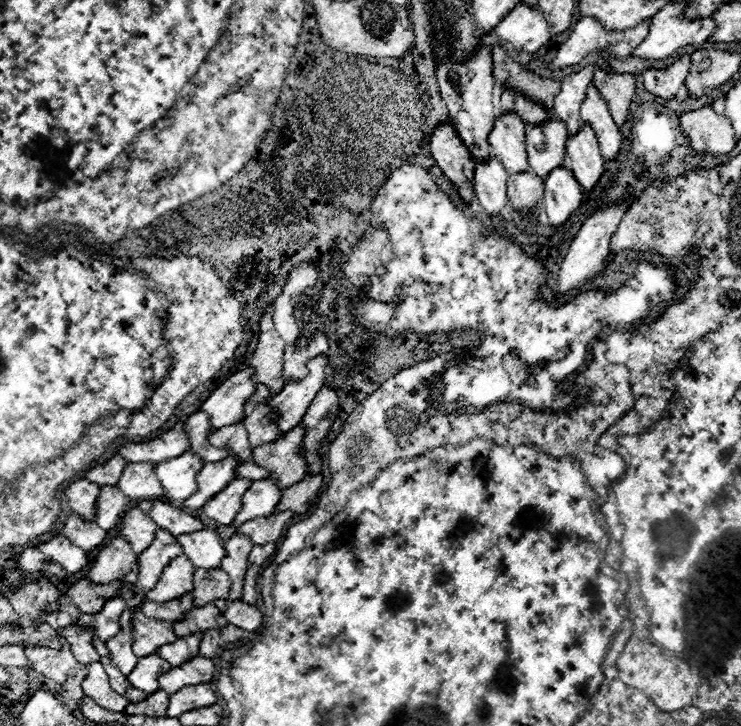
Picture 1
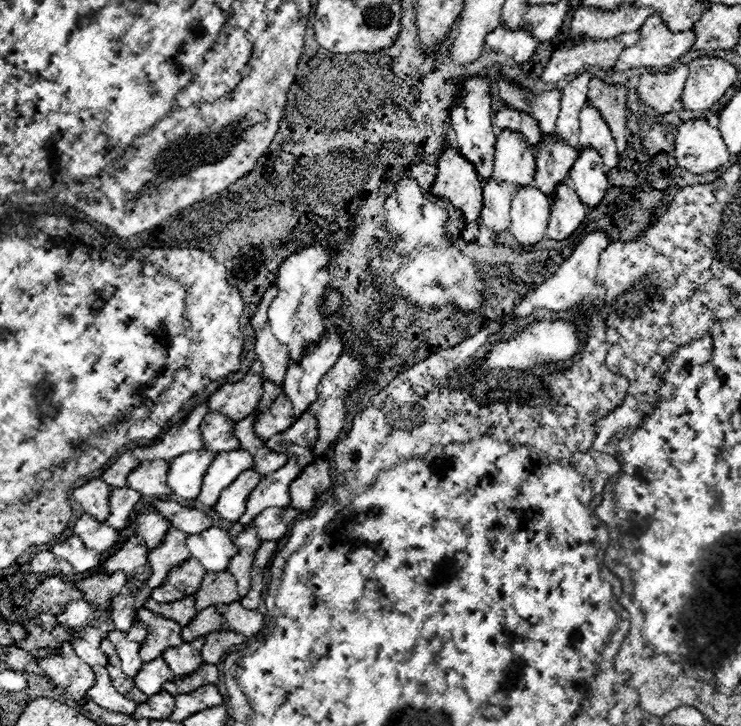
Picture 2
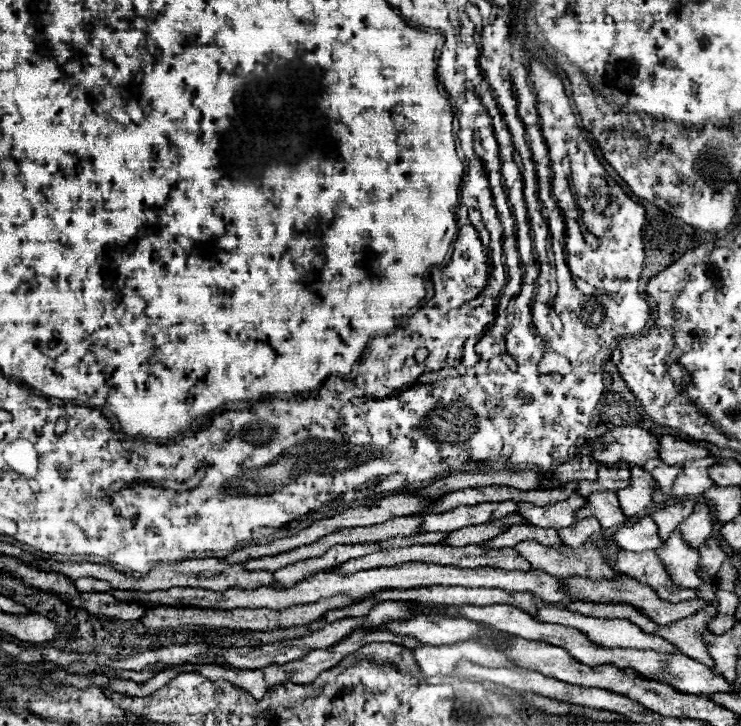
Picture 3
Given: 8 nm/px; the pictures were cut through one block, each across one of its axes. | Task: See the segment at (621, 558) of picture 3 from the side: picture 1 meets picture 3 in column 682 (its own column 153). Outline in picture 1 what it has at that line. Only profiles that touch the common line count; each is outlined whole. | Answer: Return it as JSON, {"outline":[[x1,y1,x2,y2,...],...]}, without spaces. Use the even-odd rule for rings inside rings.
{"outline":[[184,556,174,558,160,574,160,582,146,594,146,600,168,602,192,592,194,572,196,568,192,566,192,562,188,562,188,558]]}

